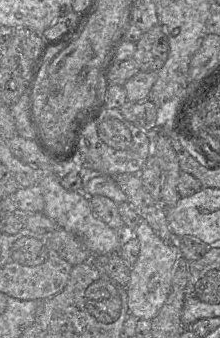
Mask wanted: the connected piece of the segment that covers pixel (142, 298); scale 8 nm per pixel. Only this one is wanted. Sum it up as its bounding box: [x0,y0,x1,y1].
[126,219,181,321]

